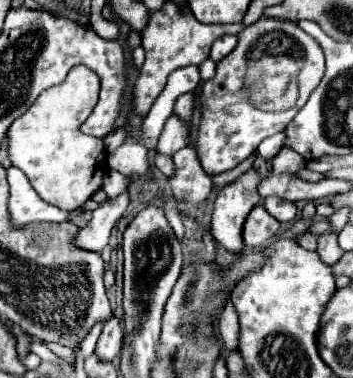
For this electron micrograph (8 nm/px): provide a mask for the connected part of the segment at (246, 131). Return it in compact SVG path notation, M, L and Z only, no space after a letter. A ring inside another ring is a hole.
M262 16L256 24L246 26L238 34L238 44L236 48L216 64L216 74L214 78L202 82L198 102L200 102L200 126L196 134L196 152L202 168L206 170L208 176L216 176L224 170L234 168L238 162L242 162L250 152L258 148L258 144L266 138L272 136L296 116L298 108L304 106L312 90L320 84L320 78L324 74L324 54L320 46L316 46L316 40L304 30L300 30L294 22L282 22L276 18ZM258 60L274 60L274 80L276 88L292 88L298 90L296 104L288 110L280 112L266 112L256 108L244 94L244 90L250 88L246 82L248 78L248 66Z

